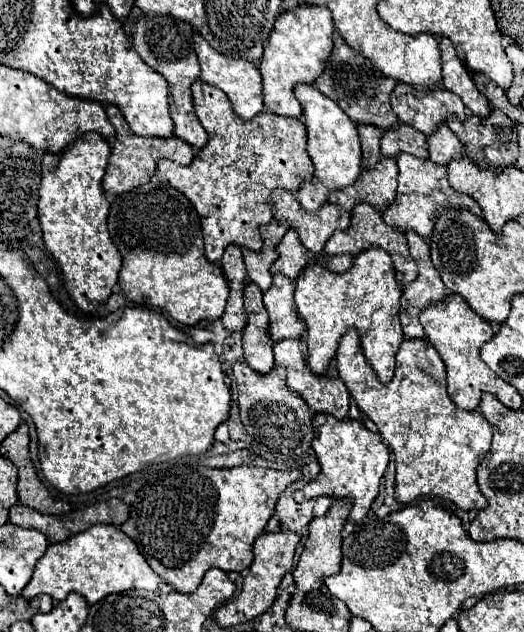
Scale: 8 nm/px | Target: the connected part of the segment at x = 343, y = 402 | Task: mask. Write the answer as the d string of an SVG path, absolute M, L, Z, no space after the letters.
M283 339L275 343L275 363L287 369L287 385L291 391L303 395L307 405L315 413L329 413L337 419L345 419L349 411L349 391L341 379L331 379L323 375L315 375L307 365L307 343L305 339Z

